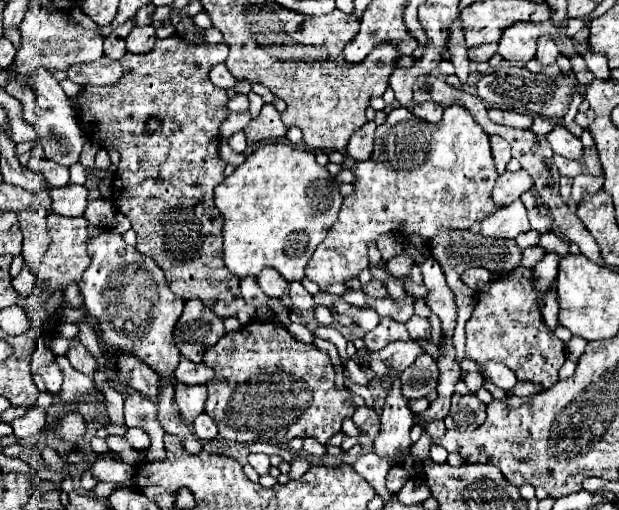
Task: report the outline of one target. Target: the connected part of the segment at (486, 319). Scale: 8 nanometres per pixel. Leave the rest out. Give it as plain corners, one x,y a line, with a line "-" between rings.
520,266
512,270
508,276
490,280
478,294
478,302
474,306
474,312
470,320
466,322
466,356
478,364
486,364
490,360
506,364
510,370
516,372
518,380
532,380
542,384
544,388
550,388
552,384
558,382
558,370
566,360
564,352
564,342
556,338
552,330
546,328
540,306
536,306
536,294
532,290
532,274
528,268

